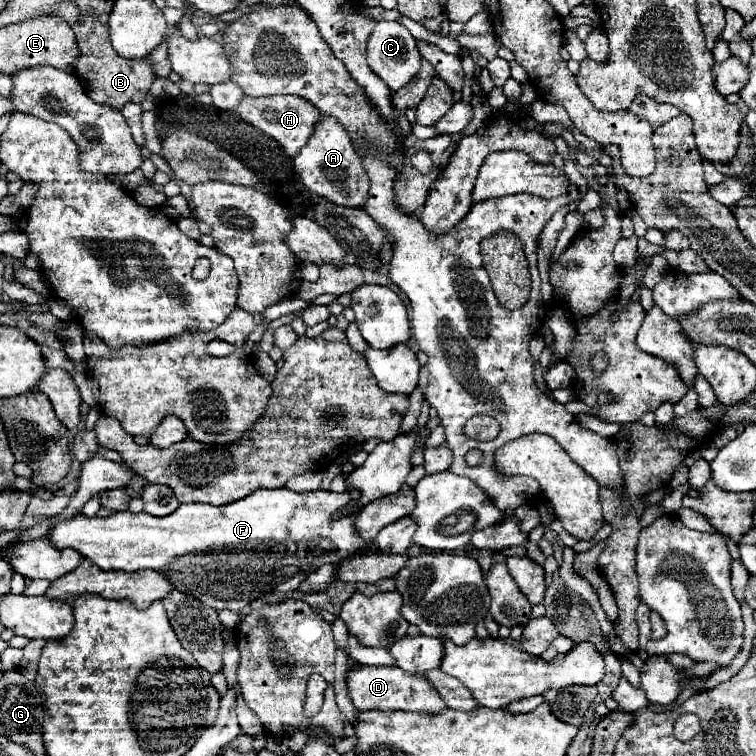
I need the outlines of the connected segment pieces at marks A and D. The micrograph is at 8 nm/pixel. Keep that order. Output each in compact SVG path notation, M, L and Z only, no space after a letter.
M328 115L320 117L320 123L316 123L312 137L296 155L294 167L306 189L310 189L320 197L326 197L328 201L334 201L334 205L362 207L364 201L368 199L368 189L370 189L368 173L360 157L356 155L348 133L344 131L342 125L338 125L334 117Z
M370 667L348 671L348 689L350 699L358 711L412 711L412 713L440 713L446 707L438 691L418 675L408 675L400 667Z

